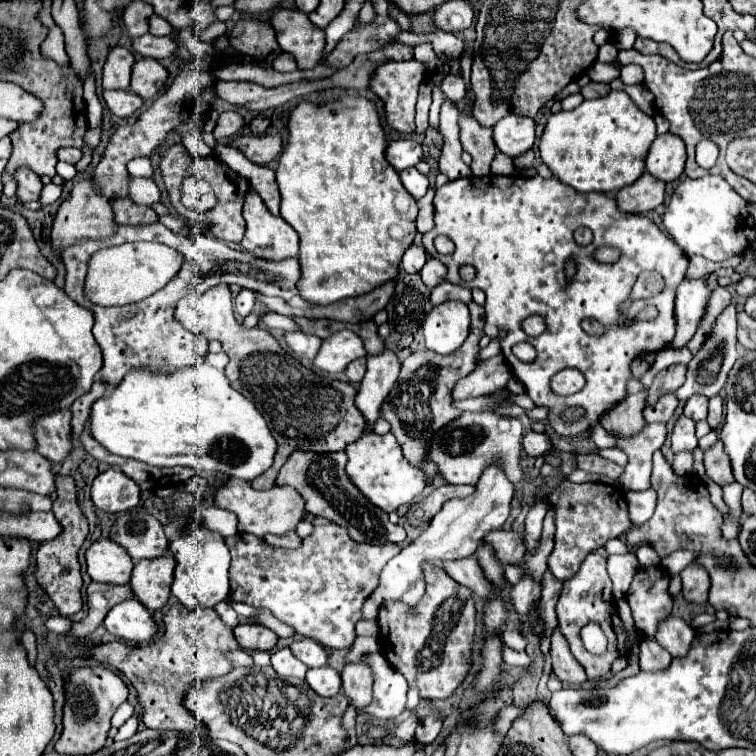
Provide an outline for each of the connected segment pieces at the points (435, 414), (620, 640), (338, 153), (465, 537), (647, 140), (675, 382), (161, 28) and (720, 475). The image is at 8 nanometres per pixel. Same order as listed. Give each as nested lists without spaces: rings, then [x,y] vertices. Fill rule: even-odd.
[[[474,301],[468,305],[470,307],[470,315],[472,315],[472,325],[470,325],[470,335],[464,341],[464,345],[450,353],[450,355],[440,355],[440,353],[432,353],[428,349],[422,351],[414,351],[400,369],[400,377],[396,379],[390,395],[384,399],[382,403],[382,419],[386,419],[392,425],[392,433],[398,439],[404,457],[418,469],[424,471],[426,475],[426,485],[434,483],[434,477],[438,477],[438,465],[434,461],[430,461],[430,443],[434,439],[434,433],[438,433],[442,427],[446,427],[448,423],[452,423],[456,417],[460,417],[460,409],[454,407],[454,397],[452,397],[452,389],[456,385],[458,379],[466,377],[468,373],[472,373],[480,359],[480,347],[478,341],[484,335],[484,307],[476,305]]]
[[[592,553],[592,555],[588,555],[588,559],[584,559],[584,563],[580,565],[580,571],[578,571],[572,579],[564,581],[560,599],[558,599],[558,603],[556,603],[558,629],[560,629],[560,633],[566,637],[572,655],[574,655],[574,657],[578,659],[578,663],[586,669],[588,679],[606,677],[606,675],[610,673],[610,665],[616,661],[616,657],[628,655],[628,653],[630,653],[630,647],[632,647],[628,629],[626,629],[626,625],[622,623],[622,619],[618,617],[618,613],[616,613],[616,607],[614,607],[615,600],[612,594],[610,594],[612,587],[610,579],[608,579],[608,573],[606,573],[606,559],[604,559],[602,555],[598,555],[598,553]],[[588,621],[600,623],[602,631],[608,635],[608,649],[606,649],[606,653],[604,653],[602,657],[596,657],[596,655],[588,653],[588,651],[584,649],[584,645],[582,645],[580,629],[582,629]]]
[[[340,97],[340,99],[324,103],[324,105],[302,101],[300,105],[294,107],[294,111],[288,117],[288,143],[286,143],[280,159],[278,159],[278,169],[276,169],[276,179],[278,179],[278,185],[280,185],[280,193],[282,193],[280,215],[300,235],[302,277],[300,277],[300,283],[298,283],[298,291],[300,291],[300,297],[306,299],[312,305],[330,305],[330,303],[336,303],[336,301],[346,299],[346,297],[364,295],[364,293],[380,287],[382,283],[386,283],[386,281],[390,281],[392,277],[398,275],[400,259],[402,259],[404,251],[412,245],[412,239],[416,235],[414,221],[416,221],[416,215],[418,215],[418,207],[416,207],[416,199],[412,195],[408,195],[408,191],[400,183],[398,173],[394,171],[394,167],[388,165],[384,151],[386,151],[386,135],[384,135],[384,129],[380,125],[378,109],[366,97]]]
[[[488,467],[476,485],[476,491],[470,497],[450,499],[448,503],[444,503],[444,507],[430,521],[428,529],[388,561],[388,565],[380,573],[380,585],[372,593],[372,599],[376,599],[378,605],[386,599],[398,599],[414,607],[424,593],[422,563],[432,559],[462,559],[464,555],[474,555],[478,543],[492,529],[500,529],[510,517],[512,493],[514,487],[506,479],[506,475],[498,467]]]
[[[624,91],[580,103],[572,111],[548,117],[540,139],[540,157],[550,171],[580,193],[610,193],[632,185],[644,173],[644,159],[656,139],[654,119],[642,113]]]
[[[682,363],[670,365],[668,369],[660,371],[660,373],[654,377],[654,383],[652,383],[652,387],[650,387],[650,395],[648,395],[646,405],[656,403],[656,399],[658,399],[660,395],[664,395],[664,393],[674,393],[678,387],[682,387],[684,377],[686,377],[686,365],[682,365]]]
[[[152,15],[152,19],[150,19],[150,29],[148,29],[148,31],[150,31],[152,35],[170,35],[172,27],[170,27],[170,23],[164,21],[162,17]]]
[[[716,441],[706,453],[704,453],[704,467],[706,467],[706,475],[718,483],[718,485],[728,485],[734,483],[734,475],[732,475],[732,465],[730,465],[730,457],[724,451],[724,445],[720,441]]]

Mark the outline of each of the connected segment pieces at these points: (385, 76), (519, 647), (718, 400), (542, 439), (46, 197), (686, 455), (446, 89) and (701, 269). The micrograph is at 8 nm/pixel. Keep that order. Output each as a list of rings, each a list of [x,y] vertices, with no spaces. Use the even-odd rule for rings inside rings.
[[[390,61],[380,67],[380,71],[374,71],[370,87],[372,91],[384,101],[386,109],[386,121],[390,127],[402,133],[412,133],[414,131],[414,105],[418,97],[418,85],[424,81],[426,69],[418,61]]]
[[[504,629],[504,631],[502,631],[502,639],[504,639],[506,645],[508,645],[510,649],[514,649],[514,651],[524,651],[524,649],[526,649],[526,641],[524,641],[524,637],[520,635],[520,631],[516,631],[516,629]]]
[[[716,395],[716,397],[712,397],[710,399],[710,407],[708,407],[708,425],[712,427],[712,429],[716,429],[716,427],[720,427],[720,423],[722,423],[722,397],[720,395]]]
[[[528,431],[524,435],[524,439],[522,439],[522,447],[524,447],[524,451],[526,451],[528,457],[542,457],[546,451],[550,451],[552,443],[550,443],[548,435]]]
[[[53,182],[45,185],[41,191],[40,203],[42,205],[54,203],[61,196],[62,189],[63,185],[56,185]]]
[[[680,451],[674,457],[672,469],[676,471],[676,475],[690,475],[694,467],[694,453],[692,451]]]
[[[447,74],[442,83],[443,93],[453,102],[458,102],[465,97],[466,88],[460,75]]]
[[[690,257],[686,279],[700,279],[704,275],[710,275],[718,269],[716,263],[708,263],[704,257]]]

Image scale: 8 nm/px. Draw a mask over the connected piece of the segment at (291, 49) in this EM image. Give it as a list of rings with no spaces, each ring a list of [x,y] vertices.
[[[278,7],[270,15],[282,51],[294,55],[298,69],[312,69],[318,65],[324,49],[324,31],[312,27],[308,17],[298,9]]]

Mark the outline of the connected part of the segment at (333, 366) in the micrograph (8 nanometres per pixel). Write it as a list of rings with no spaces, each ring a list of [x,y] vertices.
[[[338,331],[336,335],[324,339],[314,365],[326,373],[340,373],[346,365],[358,357],[366,357],[364,341],[354,331]]]

